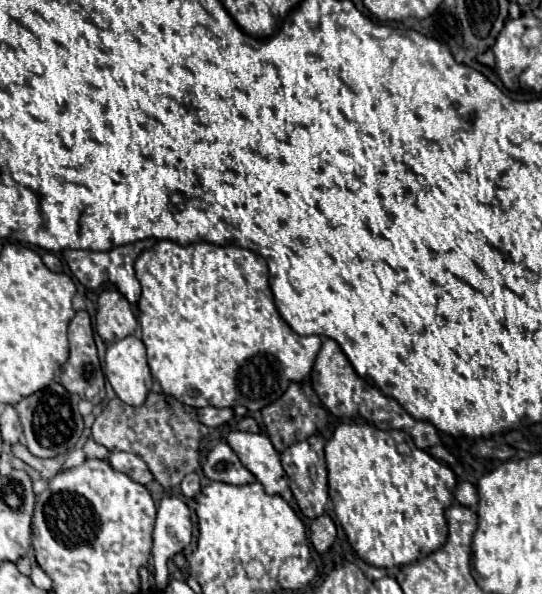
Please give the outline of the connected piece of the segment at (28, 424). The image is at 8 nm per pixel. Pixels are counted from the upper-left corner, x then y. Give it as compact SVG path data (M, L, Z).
M52 381L42 391L22 399L16 405L16 411L18 411L18 417L20 417L22 429L24 429L28 451L36 457L42 457L42 459L60 457L60 455L68 453L70 449L74 449L74 445L78 443L82 429L84 429L84 421L82 421L82 415L78 413L76 397L72 397L72 393L68 393L56 381Z

